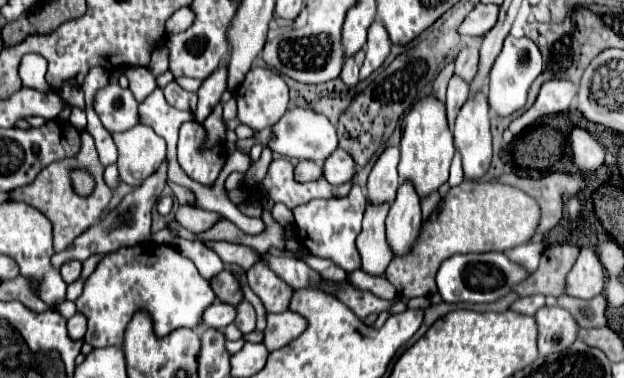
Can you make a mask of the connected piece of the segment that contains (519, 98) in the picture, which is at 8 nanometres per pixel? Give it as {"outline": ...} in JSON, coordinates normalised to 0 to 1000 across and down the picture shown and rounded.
{"outline":[[[813,95],[806,111],[806,132],[796,148],[787,180],[787,222],[784,222],[784,280],[796,307],[819,307],[832,286],[841,280],[845,238],[851,217],[867,196],[867,138],[861,116],[848,101],[822,101]]]}

